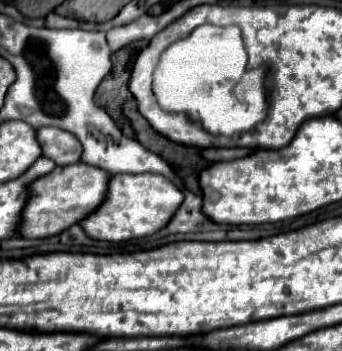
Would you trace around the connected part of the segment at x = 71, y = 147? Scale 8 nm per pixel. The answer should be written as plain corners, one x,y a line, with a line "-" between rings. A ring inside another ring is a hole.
44,126
36,130
36,138
42,148
42,154
54,160
58,166
80,162
82,146
70,132
54,128
54,126

